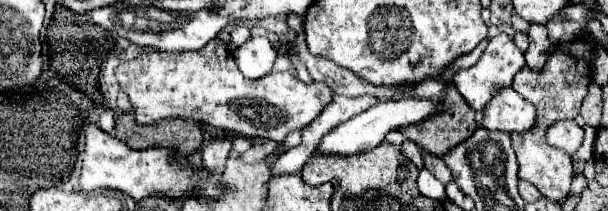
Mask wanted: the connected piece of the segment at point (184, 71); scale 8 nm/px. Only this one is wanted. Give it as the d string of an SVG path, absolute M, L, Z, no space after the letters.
M213 39L199 51L155 51L139 55L133 61L121 63L115 75L121 89L129 95L133 113L141 125L181 117L277 143L281 143L289 131L307 127L325 105L333 101L333 91L325 83L303 83L289 73L269 73L257 81L245 79L219 39Z

